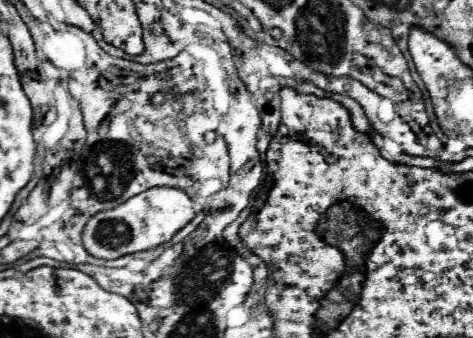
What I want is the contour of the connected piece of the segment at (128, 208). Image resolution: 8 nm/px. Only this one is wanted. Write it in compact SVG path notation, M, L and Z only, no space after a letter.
M152 187L144 193L130 197L126 203L96 213L82 231L84 249L100 259L118 259L128 253L146 251L158 247L172 239L176 231L180 231L192 217L196 215L192 199L176 187Z

